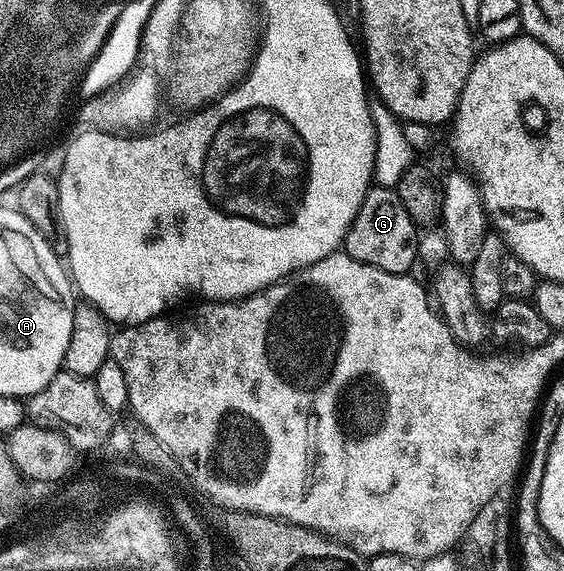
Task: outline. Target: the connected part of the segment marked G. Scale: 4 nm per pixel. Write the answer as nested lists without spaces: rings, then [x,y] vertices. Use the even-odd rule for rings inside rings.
[[[372,187],[368,189],[349,227],[342,248],[355,261],[372,265],[381,271],[407,275],[419,261],[420,236],[420,230],[409,211],[405,211],[398,192],[391,187]]]

